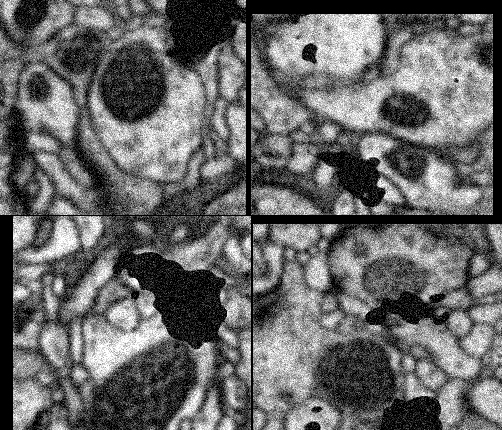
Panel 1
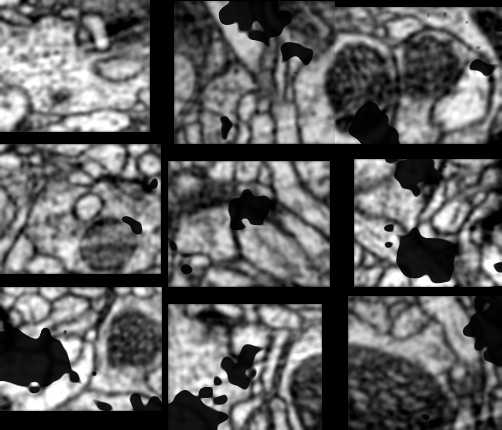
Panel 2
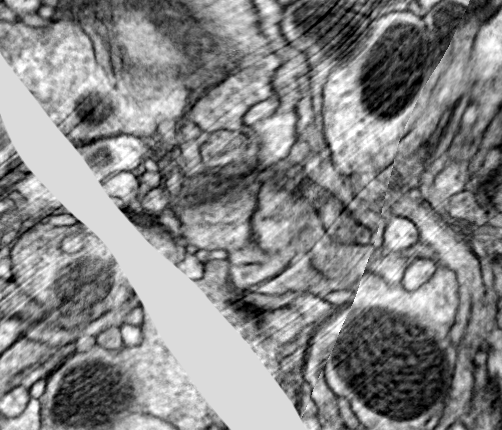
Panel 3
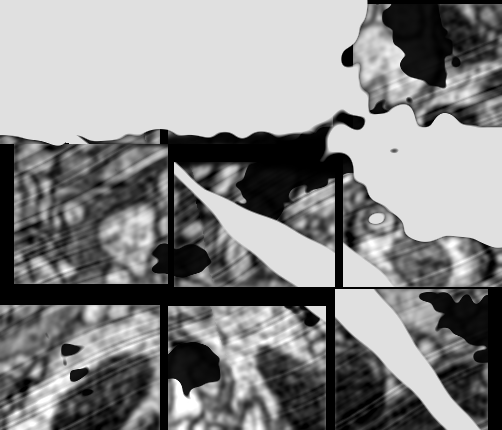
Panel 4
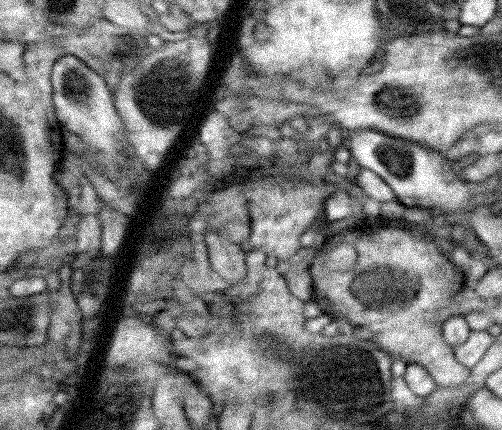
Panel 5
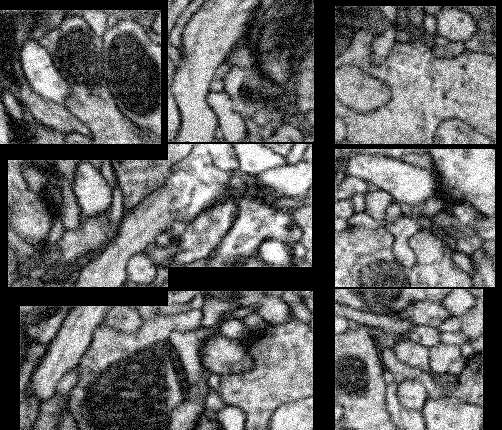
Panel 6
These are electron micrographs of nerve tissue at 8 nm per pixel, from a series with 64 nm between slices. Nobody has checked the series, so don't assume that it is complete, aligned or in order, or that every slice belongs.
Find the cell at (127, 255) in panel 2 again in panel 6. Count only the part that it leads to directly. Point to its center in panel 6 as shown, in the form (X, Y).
(363, 259)

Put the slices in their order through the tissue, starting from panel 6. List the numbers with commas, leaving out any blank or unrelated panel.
6, 2, 3, 1, 5, 4

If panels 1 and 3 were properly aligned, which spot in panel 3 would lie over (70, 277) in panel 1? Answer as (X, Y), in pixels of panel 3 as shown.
(464, 236)

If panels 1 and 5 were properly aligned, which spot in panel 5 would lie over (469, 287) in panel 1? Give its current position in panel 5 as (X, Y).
(468, 291)

